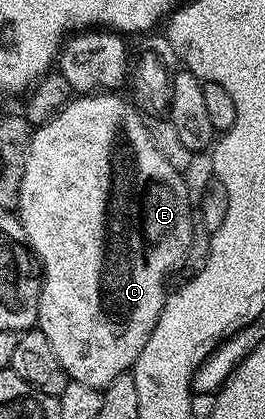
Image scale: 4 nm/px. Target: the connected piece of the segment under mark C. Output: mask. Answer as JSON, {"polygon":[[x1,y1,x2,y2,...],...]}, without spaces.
{"polygon":[[81,93,70,99,58,115,51,117,51,121,36,128,33,138,29,140,29,152,16,205,25,230,25,239,39,260,43,276,36,326,43,333,43,337,51,341,51,349,55,349,55,357,59,357,59,365,63,365,70,380,98,389,108,387,111,381,115,381,115,377,126,374,139,357,139,353,143,353,143,345,147,345,147,337,151,337,159,321,159,313,165,304,167,294,165,283,170,278,165,271,165,267,169,267,169,251,184,251,188,255,189,250,186,249,185,243,191,245,193,240,193,235,181,235,181,239,141,239,141,227,137,227,137,219,141,219,141,211,137,211,137,199,145,195,145,183,174,183,176,185,177,178,182,175,182,172,177,171,175,165,171,165,171,161,167,161,167,157,159,153,159,149,155,149,155,141,151,141,149,124,143,118,142,112,126,96,125,99,121,93]]}

